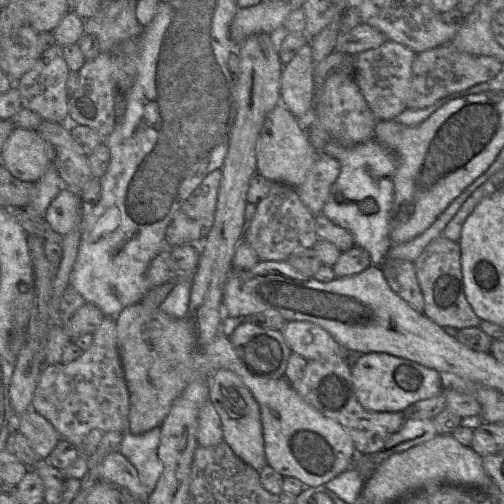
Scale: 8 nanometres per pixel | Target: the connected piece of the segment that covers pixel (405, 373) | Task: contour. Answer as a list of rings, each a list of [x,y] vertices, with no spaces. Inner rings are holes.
[[[382,352],[361,354],[351,365],[354,392],[367,410],[403,412],[419,400],[432,398],[444,390],[442,375],[416,362]]]

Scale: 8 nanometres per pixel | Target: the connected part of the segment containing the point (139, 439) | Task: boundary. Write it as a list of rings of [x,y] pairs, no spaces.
[[[153,428],[143,434],[133,435],[124,432],[119,452],[135,467],[138,477],[150,494],[162,473],[158,457],[160,428]]]

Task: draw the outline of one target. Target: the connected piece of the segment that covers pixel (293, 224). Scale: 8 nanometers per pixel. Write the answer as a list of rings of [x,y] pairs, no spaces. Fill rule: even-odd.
[[[273,182],[268,195],[257,204],[256,214],[246,226],[245,240],[260,259],[270,261],[286,260],[297,250],[311,248],[318,239],[316,217],[302,203],[297,189],[280,182]]]

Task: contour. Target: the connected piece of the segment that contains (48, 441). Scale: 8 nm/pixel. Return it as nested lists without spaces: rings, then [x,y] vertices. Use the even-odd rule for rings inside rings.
[[[33,408],[20,415],[20,432],[40,459],[46,459],[61,438],[56,428]]]

